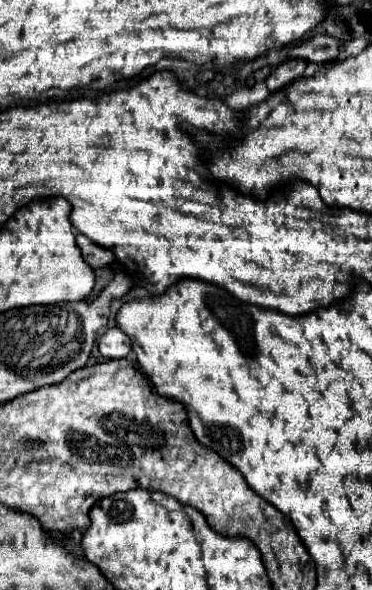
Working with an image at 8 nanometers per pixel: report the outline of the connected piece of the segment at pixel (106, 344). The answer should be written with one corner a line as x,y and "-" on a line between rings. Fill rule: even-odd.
108,328
98,342
100,354
108,360
126,358
130,352
130,338
120,328

